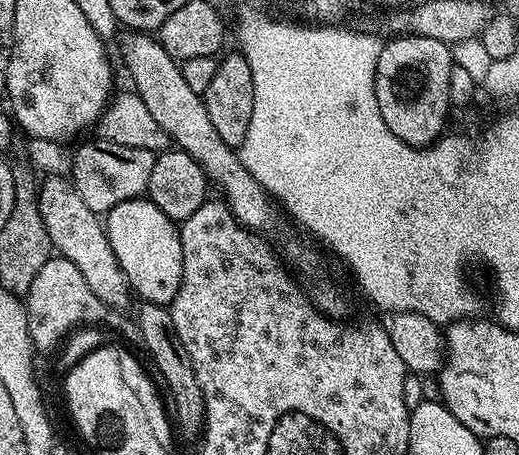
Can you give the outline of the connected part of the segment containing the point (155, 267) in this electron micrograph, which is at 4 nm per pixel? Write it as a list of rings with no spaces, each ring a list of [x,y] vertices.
[[[141,197],[122,201],[114,209],[107,211],[103,225],[108,232],[110,249],[114,249],[114,257],[118,257],[118,265],[128,279],[129,288],[145,303],[159,307],[172,304],[182,285],[182,241],[177,220],[166,217],[166,213],[162,213],[162,209],[158,209],[158,205],[154,205],[151,199]]]

